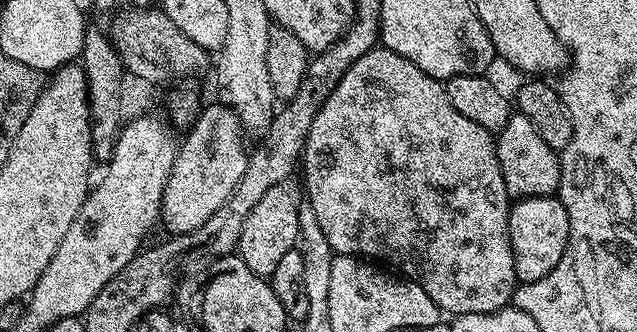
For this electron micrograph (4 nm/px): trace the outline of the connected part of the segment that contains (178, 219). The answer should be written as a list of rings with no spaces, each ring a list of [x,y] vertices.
[[[216,102],[202,107],[197,121],[184,133],[180,141],[177,157],[171,166],[167,186],[161,199],[160,223],[170,228],[170,233],[184,234],[203,226],[223,202],[239,186],[239,178],[249,165],[250,153],[245,152],[245,140],[241,119],[232,108]]]

